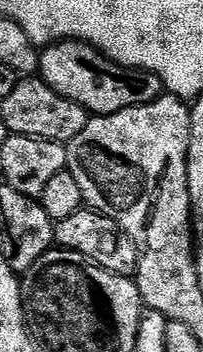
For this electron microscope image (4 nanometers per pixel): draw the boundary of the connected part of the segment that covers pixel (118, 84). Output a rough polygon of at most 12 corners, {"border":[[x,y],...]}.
{"border":[[82,40],[40,53],[39,78],[93,116],[155,102],[153,72]]}

